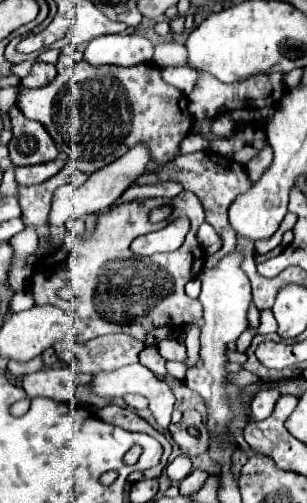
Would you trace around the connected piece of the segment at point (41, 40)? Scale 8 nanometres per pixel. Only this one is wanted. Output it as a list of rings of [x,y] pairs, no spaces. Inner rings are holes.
[[[47,26],[43,32],[21,40],[19,50],[21,50],[21,52],[35,52],[35,50],[41,50],[41,48],[45,48],[45,46],[49,46],[49,44],[53,44],[55,40],[61,40],[61,38],[63,38],[63,34],[55,34],[53,26]]]

